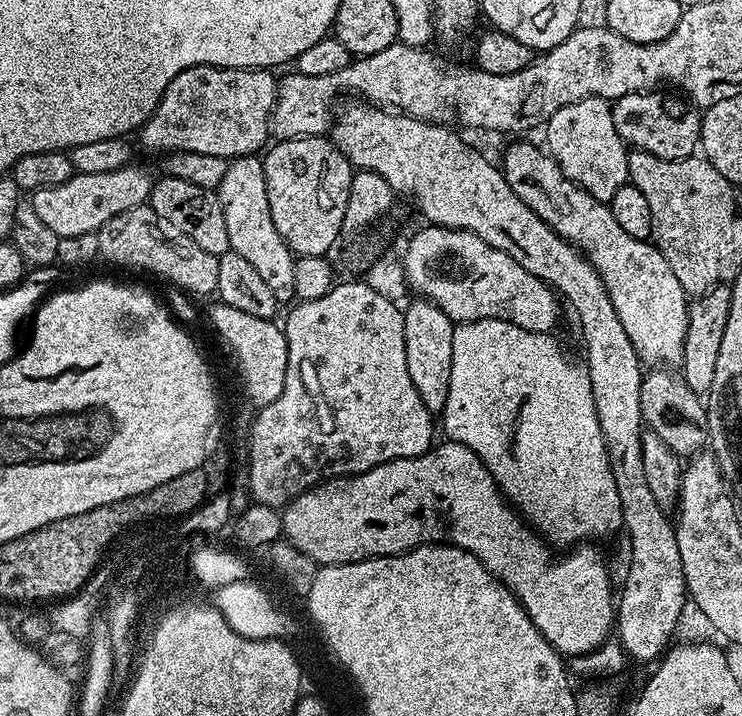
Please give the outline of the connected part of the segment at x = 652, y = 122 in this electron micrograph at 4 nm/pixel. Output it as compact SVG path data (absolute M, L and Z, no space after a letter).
M651 91L635 92L618 98L612 104L614 130L624 139L629 149L638 152L649 152L658 158L681 160L693 155L700 142L700 117L696 110L684 112L681 116L671 116L664 109L664 104Z

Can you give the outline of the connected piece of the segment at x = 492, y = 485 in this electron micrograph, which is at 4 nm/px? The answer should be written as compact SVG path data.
M451 442L435 446L409 460L391 460L357 476L338 476L289 500L282 512L283 535L317 565L349 564L375 556L396 556L419 544L453 544L474 554L520 600L526 614L550 642L550 646L568 658L594 651L609 639L614 628L614 588L604 560L592 546L576 546L569 556L555 564L553 549L504 499L490 470L465 444Z

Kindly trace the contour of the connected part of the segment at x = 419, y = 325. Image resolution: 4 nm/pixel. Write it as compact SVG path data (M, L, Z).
M413 299L409 308L403 309L406 334L406 370L410 370L410 382L422 398L422 406L433 414L443 413L446 394L450 394L450 366L454 366L454 322L431 300Z

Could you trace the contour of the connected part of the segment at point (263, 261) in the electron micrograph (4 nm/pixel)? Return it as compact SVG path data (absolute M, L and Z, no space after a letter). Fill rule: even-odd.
M256 154L235 157L214 191L222 206L229 249L242 254L242 258L254 266L255 272L264 279L266 286L270 286L270 290L274 290L277 298L291 297L296 256L288 249L286 242L282 242L282 234L278 234L274 220L270 218L263 159Z

